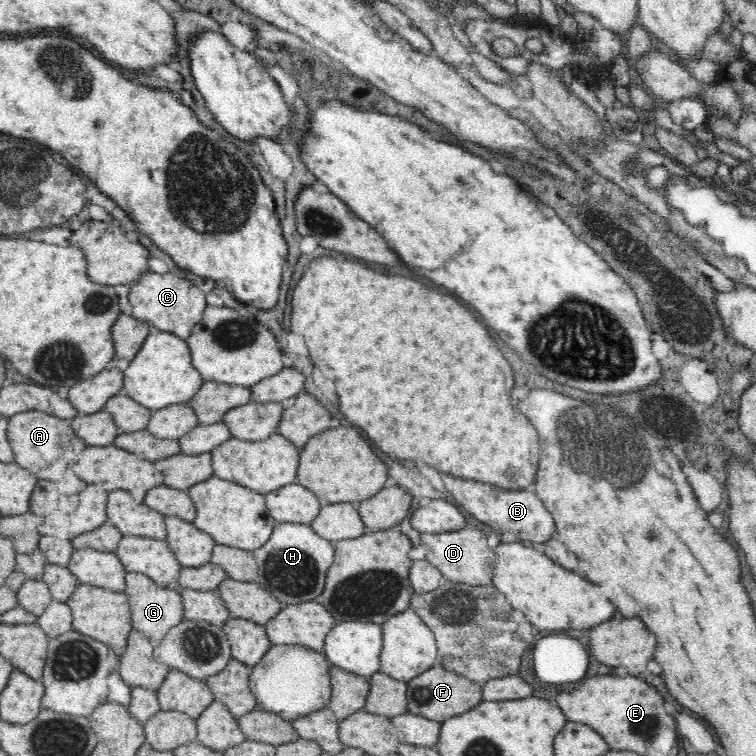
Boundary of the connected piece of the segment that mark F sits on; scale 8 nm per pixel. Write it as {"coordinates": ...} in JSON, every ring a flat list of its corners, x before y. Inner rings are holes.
{"coordinates":[[433,666,407,682,406,699,412,714,442,723,446,718,466,712,468,708,482,702,482,683,468,680,459,673]]}

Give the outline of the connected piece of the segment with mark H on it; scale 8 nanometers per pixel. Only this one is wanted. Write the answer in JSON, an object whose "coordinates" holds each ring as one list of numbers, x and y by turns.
{"coordinates":[[277,523,266,544,253,551,256,557,255,582,274,595,284,607,288,604,314,601,324,591,326,572,332,566,333,542,318,536,307,524]]}

